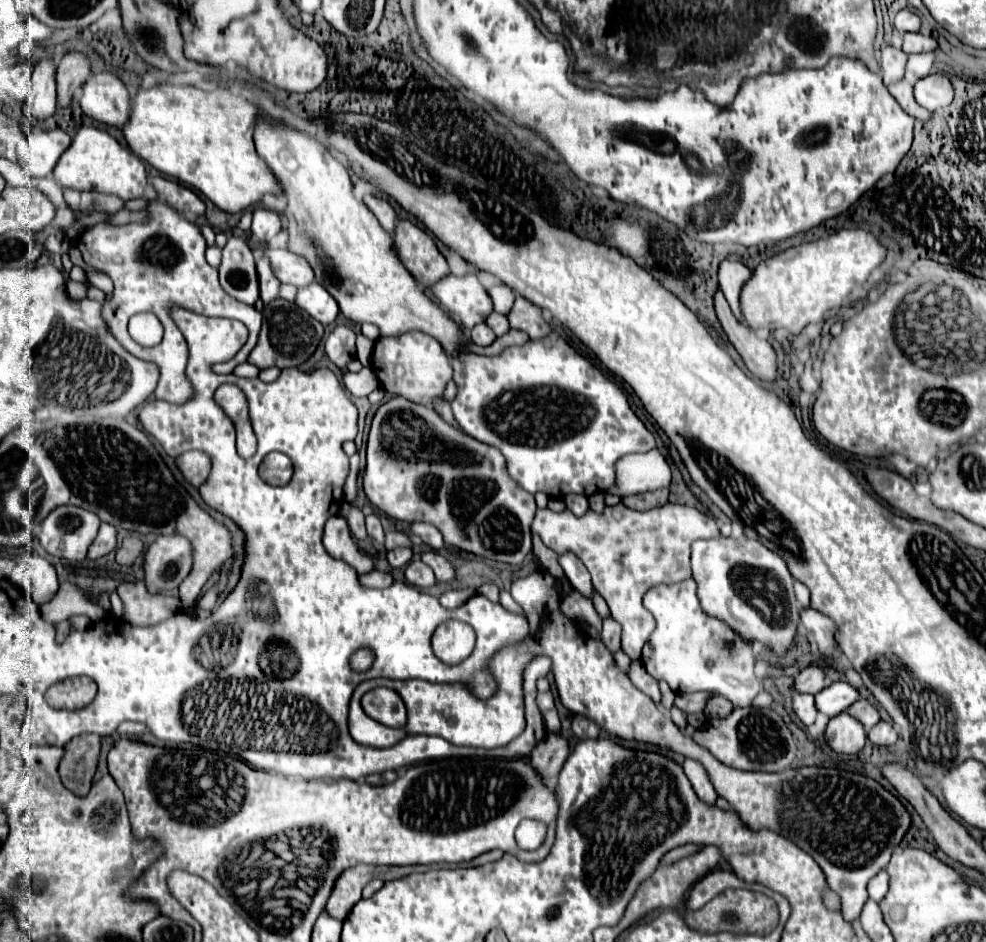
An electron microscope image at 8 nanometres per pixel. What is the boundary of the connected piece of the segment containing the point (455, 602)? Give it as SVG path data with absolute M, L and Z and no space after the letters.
M450 589L440 595L440 605L446 609L456 609L462 605L462 589Z

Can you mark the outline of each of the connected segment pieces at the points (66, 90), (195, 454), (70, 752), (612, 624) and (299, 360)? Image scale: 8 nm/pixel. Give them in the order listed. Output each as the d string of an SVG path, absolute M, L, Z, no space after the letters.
M68 51L56 69L56 83L58 83L58 103L62 107L70 105L72 95L82 83L92 75L90 59L82 51Z
M186 451L176 459L176 465L194 487L200 487L210 475L210 457L204 451Z
M80 735L66 743L66 759L62 759L60 777L68 791L74 795L88 795L100 757L100 737Z
M610 615L602 623L602 641L610 651L616 651L620 647L620 623Z
M280 297L274 299L272 303L268 303L264 307L262 315L264 315L264 323L262 323L260 339L248 359L248 363L256 365L258 369L266 369L266 367L284 369L284 367L302 365L316 351L316 347L324 335L322 323L318 323L316 319L306 315L306 311L296 307L296 303L288 303Z

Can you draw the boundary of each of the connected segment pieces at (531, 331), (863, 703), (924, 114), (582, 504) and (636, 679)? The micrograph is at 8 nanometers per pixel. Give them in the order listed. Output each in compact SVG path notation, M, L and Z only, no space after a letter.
M516 297L506 317L512 329L528 333L530 339L540 339L550 333L550 325L542 319L542 309L524 297Z
M860 699L858 703L854 703L854 707L850 707L848 713L854 715L856 719L860 719L860 723L862 723L866 729L874 727L874 725L880 721L878 709L876 709L868 699Z
M902 79L902 81L896 81L896 83L892 83L892 85L888 87L888 91L890 91L890 95L900 103L900 107L902 107L908 115L912 115L912 117L916 117L916 119L922 119L922 121L930 119L930 113L914 101L912 85L910 85L908 81L904 81L904 79Z
M570 493L564 497L564 503L566 507L576 515L576 517L582 517L588 513L590 509L590 503L588 503L588 497L586 495L576 495L576 493Z
M634 659L634 661L632 661L632 667L630 667L630 671L628 671L628 677L632 679L632 683L634 683L640 691L644 691L648 697L652 697L654 703L660 703L658 681L656 681L652 675L648 675L648 671L644 669L644 665L642 665L640 659Z

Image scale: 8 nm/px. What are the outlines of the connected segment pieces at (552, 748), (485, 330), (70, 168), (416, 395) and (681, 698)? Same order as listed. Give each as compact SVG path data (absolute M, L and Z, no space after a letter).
M548 733L546 739L534 747L530 759L532 759L534 767L538 767L538 771L542 771L542 777L550 779L560 773L568 755L570 755L568 739L564 739L562 735Z
M484 323L476 325L476 327L472 329L470 337L472 337L472 341L474 341L476 345L480 345L480 347L486 347L486 345L492 345L492 343L494 343L494 339L496 339L494 331L490 331L490 327L486 327Z
M84 125L72 139L72 145L66 149L58 167L54 169L54 177L62 187L78 189L78 191L98 191L112 193L124 201L142 197L146 191L146 167L140 157L136 157L128 147L122 147L112 135L106 131Z
M408 331L396 337L380 337L374 343L372 369L388 393L402 395L410 401L426 405L430 405L434 397L442 397L442 391L452 375L448 355L442 345L422 331Z
M690 693L690 695L676 695L674 705L680 707L684 713L702 713L710 695L706 693Z

